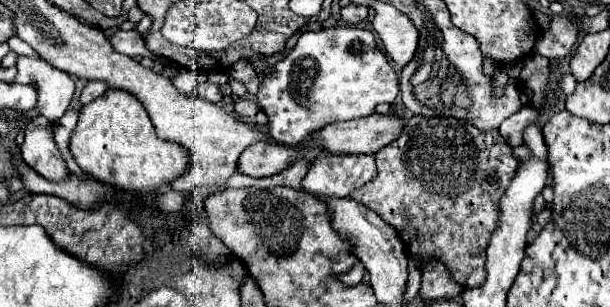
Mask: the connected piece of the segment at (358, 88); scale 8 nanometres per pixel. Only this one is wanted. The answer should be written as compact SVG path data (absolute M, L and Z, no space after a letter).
M355 25L325 27L319 31L305 31L295 43L293 51L285 55L279 63L273 65L271 73L263 77L261 89L257 93L257 103L261 111L269 119L269 135L287 145L297 145L313 131L325 127L327 123L349 121L357 117L367 117L375 113L379 103L393 103L399 93L399 77L395 69L389 65L387 55L377 49L377 37L369 29L361 29Z

